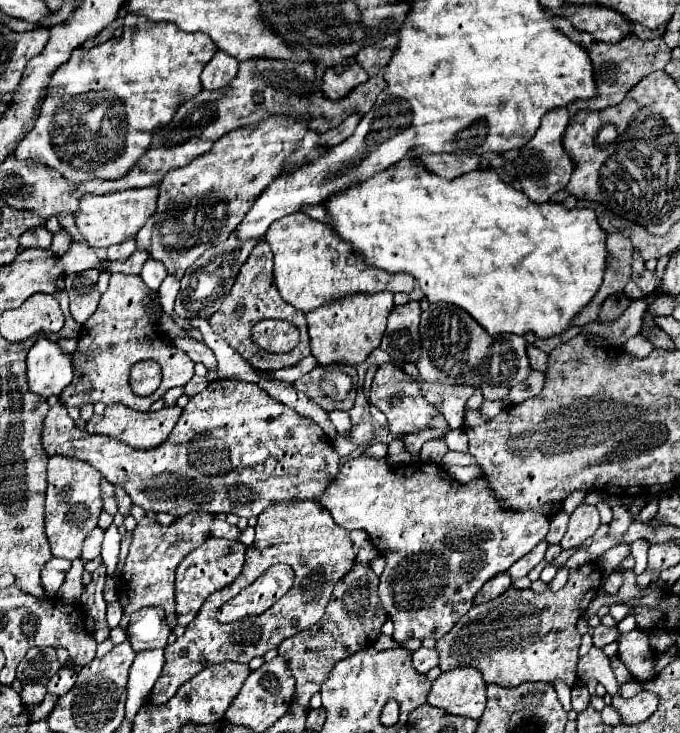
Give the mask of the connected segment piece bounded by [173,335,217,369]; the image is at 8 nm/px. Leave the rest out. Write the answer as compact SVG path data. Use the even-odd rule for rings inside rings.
M175 337L173 343L185 351L195 363L203 363L207 369L215 369L217 367L217 359L213 355L213 351L209 347L205 347L205 343L193 339L193 337Z

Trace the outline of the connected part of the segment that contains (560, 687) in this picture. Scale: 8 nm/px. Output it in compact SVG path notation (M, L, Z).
M553 681L553 687L555 687L557 695L559 695L559 701L561 701L563 709L571 711L571 687L565 685L563 681Z

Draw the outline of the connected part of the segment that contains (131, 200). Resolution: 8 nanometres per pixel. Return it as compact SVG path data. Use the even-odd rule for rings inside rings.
M159 185L143 187L143 189L115 191L107 195L87 193L79 199L79 209L75 211L75 225L89 247L101 249L113 243L121 243L121 239L135 237L137 231L145 225L145 221L155 213L157 195L159 195Z

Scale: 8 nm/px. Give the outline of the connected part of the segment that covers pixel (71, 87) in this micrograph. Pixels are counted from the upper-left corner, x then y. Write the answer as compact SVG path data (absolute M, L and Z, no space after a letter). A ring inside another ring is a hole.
M131 13L125 15L125 27L119 39L113 37L89 51L77 47L69 61L51 75L37 121L19 141L15 157L33 159L57 169L71 183L81 183L85 179L119 179L121 175L127 175L147 151L155 129L169 123L177 107L203 89L199 75L215 51L213 39L201 31L185 33L175 23L153 23Z

